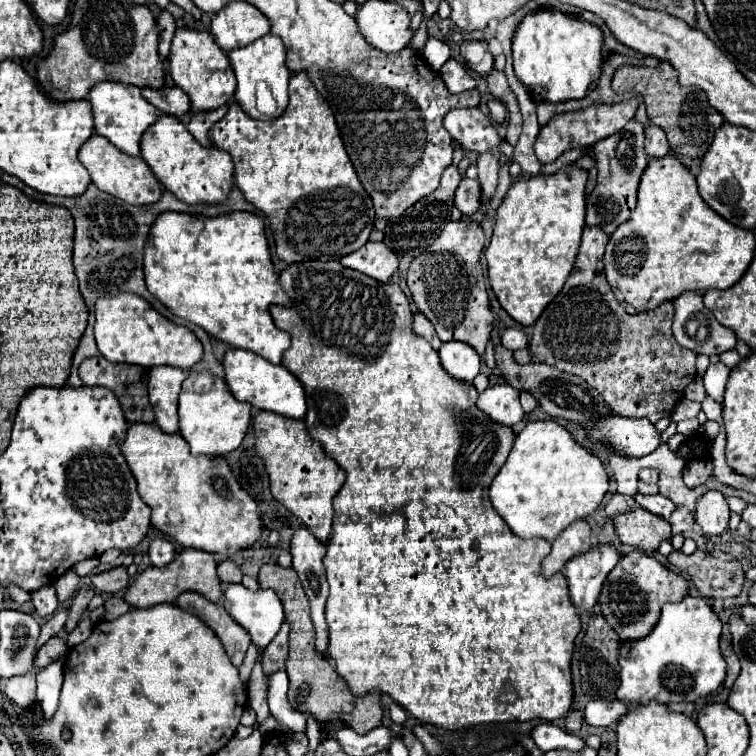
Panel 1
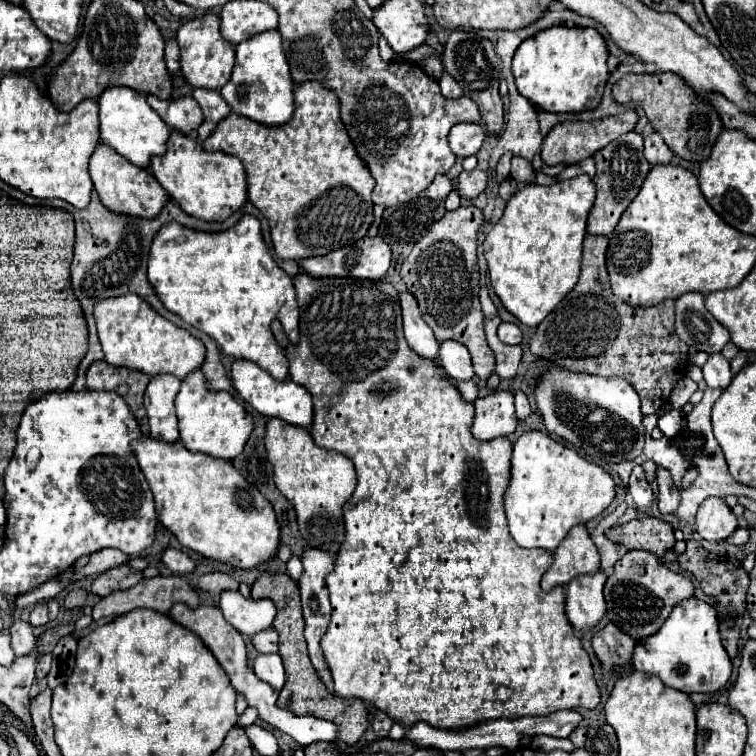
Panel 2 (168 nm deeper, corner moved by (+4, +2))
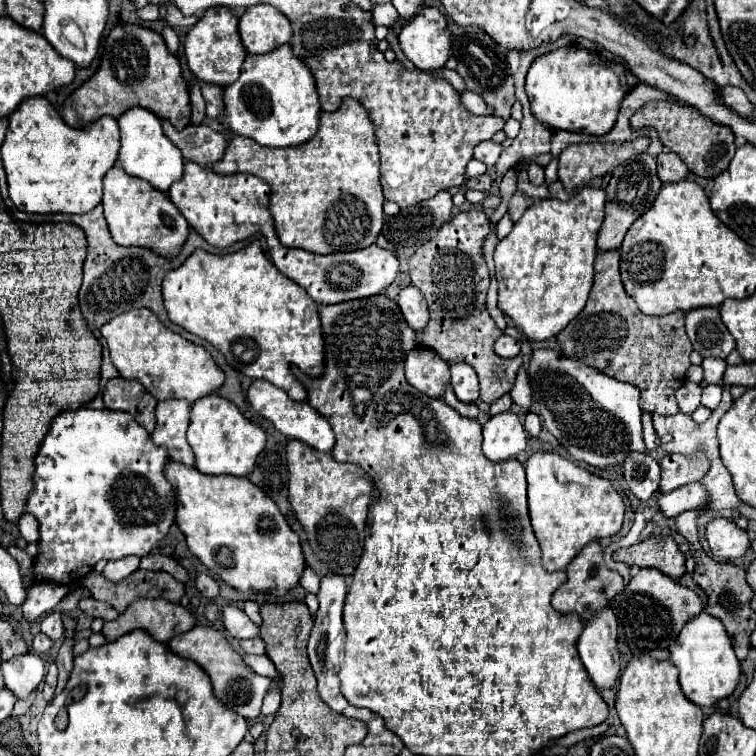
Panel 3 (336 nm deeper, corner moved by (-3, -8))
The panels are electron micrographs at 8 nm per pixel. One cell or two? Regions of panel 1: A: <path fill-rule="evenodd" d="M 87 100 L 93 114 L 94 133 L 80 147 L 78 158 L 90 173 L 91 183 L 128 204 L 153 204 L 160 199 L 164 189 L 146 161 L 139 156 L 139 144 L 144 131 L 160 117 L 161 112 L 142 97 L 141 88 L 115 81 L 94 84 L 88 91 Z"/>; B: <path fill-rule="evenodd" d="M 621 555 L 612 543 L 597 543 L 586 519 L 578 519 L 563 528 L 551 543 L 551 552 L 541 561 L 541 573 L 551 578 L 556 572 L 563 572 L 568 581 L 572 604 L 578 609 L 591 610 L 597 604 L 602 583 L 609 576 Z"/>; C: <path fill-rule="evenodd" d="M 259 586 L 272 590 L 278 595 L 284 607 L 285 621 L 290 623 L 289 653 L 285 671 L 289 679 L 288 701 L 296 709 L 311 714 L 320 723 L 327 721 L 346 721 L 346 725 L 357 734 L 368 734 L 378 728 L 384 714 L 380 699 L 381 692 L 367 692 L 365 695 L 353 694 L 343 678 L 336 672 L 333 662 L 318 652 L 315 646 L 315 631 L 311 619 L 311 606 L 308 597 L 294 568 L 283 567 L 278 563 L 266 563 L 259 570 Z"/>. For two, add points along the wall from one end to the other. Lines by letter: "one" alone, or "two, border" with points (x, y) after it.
A: two, border (94, 133), (103, 135), (126, 153), (138, 156)
B: two, border (594, 541), (587, 550), (574, 555), (564, 565), (562, 571)
C: one

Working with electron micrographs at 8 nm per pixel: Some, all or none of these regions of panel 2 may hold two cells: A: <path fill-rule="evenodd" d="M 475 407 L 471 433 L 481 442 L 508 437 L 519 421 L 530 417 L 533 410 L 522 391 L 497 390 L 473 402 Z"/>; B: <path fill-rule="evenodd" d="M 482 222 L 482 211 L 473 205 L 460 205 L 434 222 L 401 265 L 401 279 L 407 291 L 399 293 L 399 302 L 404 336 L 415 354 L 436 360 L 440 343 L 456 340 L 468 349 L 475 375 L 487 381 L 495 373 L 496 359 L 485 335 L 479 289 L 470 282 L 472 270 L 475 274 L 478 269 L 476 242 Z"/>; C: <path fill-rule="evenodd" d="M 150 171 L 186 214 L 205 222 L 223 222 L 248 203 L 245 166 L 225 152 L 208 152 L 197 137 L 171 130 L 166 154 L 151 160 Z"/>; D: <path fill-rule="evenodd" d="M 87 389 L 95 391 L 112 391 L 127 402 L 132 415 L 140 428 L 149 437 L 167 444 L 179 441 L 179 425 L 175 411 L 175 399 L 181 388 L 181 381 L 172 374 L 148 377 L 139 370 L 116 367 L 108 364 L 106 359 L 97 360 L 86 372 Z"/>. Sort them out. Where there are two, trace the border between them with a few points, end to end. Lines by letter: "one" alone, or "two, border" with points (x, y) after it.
A: two, border (514, 394), (515, 417), (518, 421)
B: two, border (407, 291), (415, 298), (423, 319), (439, 343)
C: one
D: two, border (151, 377), (145, 387), (142, 398), (143, 408), (146, 412), (147, 432)

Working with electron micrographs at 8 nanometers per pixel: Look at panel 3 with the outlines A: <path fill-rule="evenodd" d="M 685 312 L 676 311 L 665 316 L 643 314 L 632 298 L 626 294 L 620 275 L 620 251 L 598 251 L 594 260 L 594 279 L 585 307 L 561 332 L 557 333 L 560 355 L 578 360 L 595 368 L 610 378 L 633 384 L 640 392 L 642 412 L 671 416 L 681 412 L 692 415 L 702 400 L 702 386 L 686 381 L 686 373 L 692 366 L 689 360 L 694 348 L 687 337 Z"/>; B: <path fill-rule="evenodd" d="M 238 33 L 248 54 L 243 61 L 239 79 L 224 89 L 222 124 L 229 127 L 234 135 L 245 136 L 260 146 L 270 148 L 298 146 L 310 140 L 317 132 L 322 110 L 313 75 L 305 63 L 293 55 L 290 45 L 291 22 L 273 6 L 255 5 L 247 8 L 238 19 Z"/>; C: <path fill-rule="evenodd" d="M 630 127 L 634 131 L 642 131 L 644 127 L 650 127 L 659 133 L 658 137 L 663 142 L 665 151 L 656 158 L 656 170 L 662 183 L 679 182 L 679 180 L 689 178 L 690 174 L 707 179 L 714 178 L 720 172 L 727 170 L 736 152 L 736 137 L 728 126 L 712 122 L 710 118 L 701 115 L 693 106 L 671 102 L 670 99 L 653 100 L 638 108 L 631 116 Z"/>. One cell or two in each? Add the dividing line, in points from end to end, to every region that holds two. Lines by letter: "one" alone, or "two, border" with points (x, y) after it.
A: two, border (685, 380), (675, 393), (675, 400), (679, 411)
B: two, border (289, 43), (283, 43), (264, 53), (248, 53)
C: two, border (665, 150), (674, 151), (690, 173)

